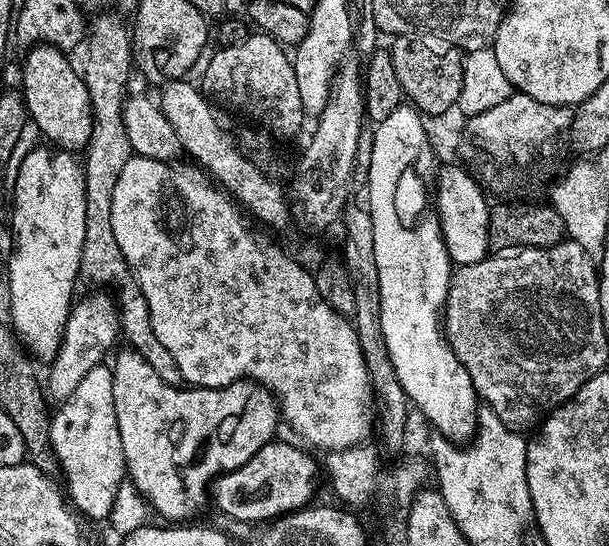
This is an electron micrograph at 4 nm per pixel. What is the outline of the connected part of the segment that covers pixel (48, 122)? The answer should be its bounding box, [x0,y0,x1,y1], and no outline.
[20,44,94,151]

